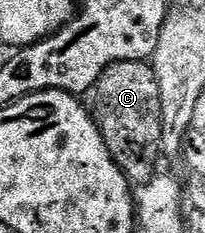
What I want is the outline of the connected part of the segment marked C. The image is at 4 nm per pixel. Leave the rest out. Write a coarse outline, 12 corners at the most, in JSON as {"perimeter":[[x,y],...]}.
{"perimeter":[[112,63],[93,89],[108,152],[132,185],[161,159],[152,65]]}

